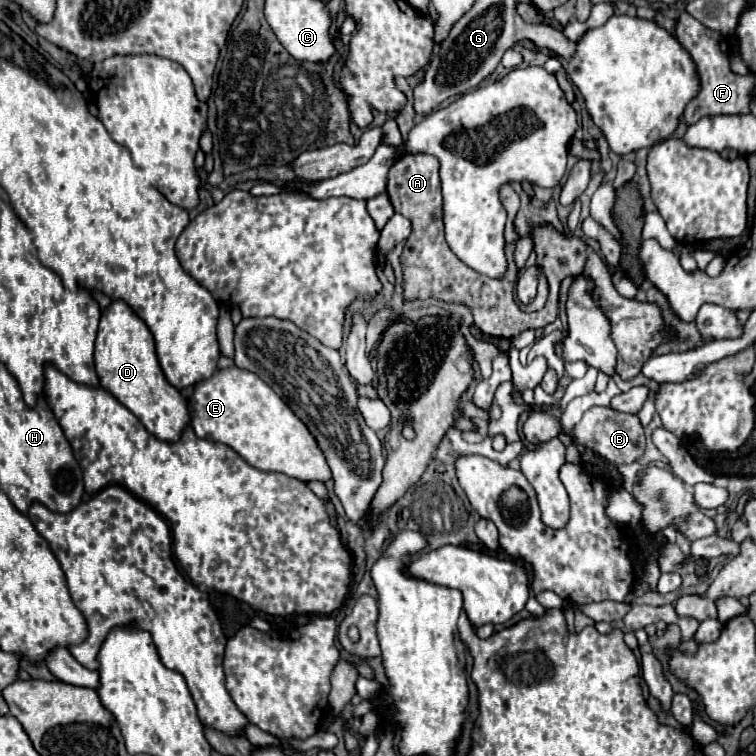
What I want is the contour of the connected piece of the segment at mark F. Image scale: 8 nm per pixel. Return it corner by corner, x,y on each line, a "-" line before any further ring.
686,11
680,15
676,23
676,39
690,51
698,65
698,73
702,79
702,91
700,95
686,107
684,121
686,125
694,125
698,119
706,115
742,115
750,113
750,101
754,93
754,77
750,75
736,75
730,71
728,65
728,49
724,45
724,39
720,33
704,27
700,21
696,21

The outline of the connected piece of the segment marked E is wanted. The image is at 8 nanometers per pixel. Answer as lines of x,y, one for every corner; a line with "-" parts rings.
236,365
218,369
212,377
196,383
188,409
190,425
198,437
226,443
256,469
286,473
300,481
330,479
330,467
306,425
252,371
238,369

